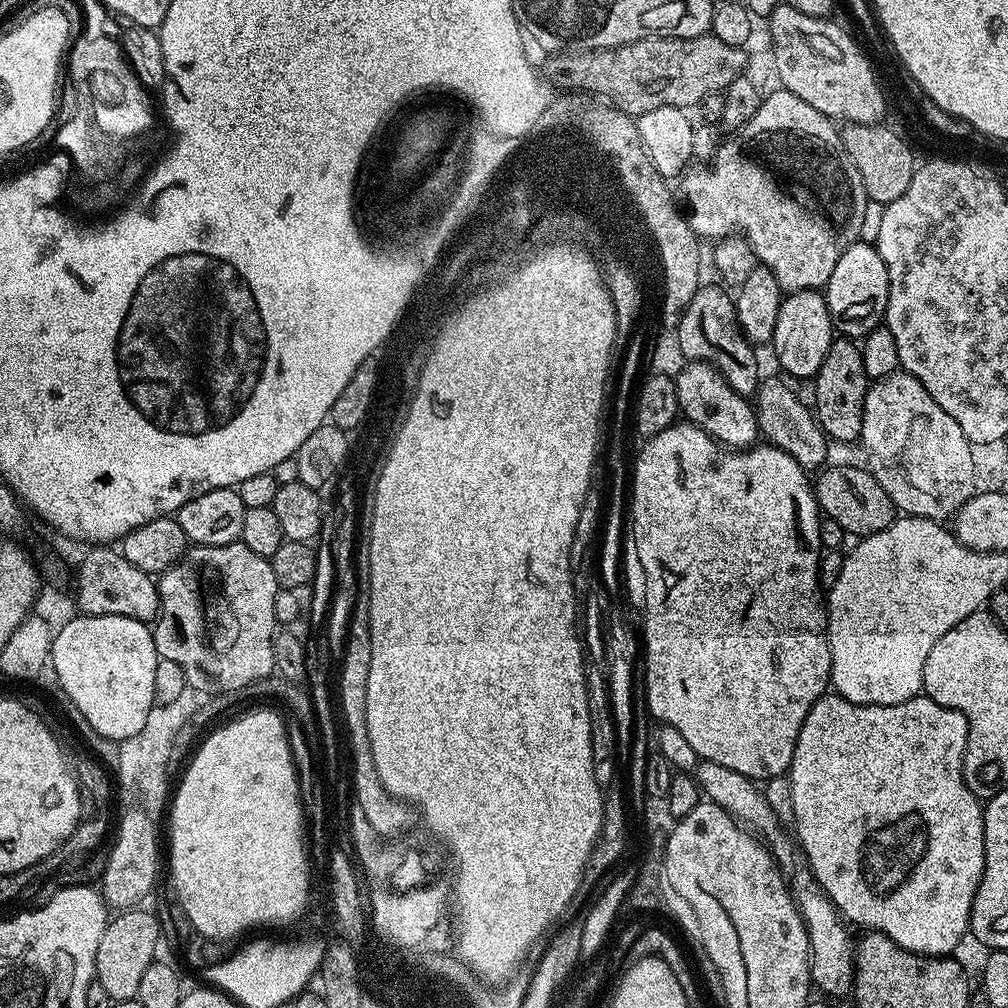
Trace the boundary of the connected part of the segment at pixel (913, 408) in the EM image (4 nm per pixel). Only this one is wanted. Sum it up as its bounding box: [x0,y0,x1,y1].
[859,370,977,521]

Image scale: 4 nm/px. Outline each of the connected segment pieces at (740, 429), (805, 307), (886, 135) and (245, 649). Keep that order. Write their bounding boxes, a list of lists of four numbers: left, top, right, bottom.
[[674,362,758,448],[770,288,834,377],[840,124,918,205],[154,542,278,692]]

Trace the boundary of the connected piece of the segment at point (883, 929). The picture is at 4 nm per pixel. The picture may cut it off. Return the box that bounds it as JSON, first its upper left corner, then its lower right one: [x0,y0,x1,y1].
[786,694,984,956]

